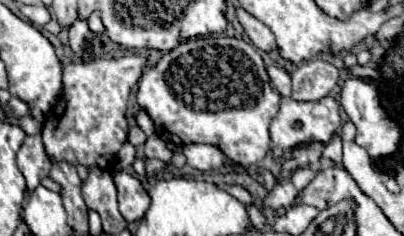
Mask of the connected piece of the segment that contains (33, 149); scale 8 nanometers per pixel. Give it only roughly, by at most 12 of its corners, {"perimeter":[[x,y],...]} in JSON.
{"perimeter":[[41,135],[25,137],[17,165],[31,191],[49,175]]}

